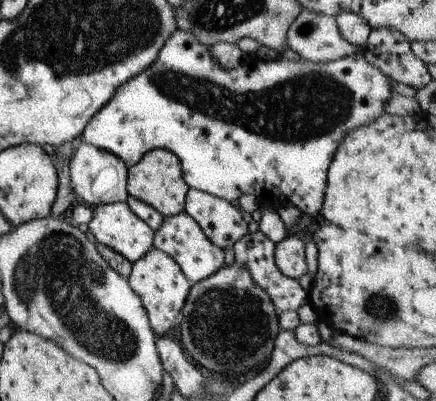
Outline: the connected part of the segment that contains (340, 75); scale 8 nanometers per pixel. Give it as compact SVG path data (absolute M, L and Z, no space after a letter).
M175 30L157 51L155 60L143 71L123 83L121 87L117 87L111 98L89 119L89 122L82 128L81 143L90 144L114 154L126 164L127 168L139 162L140 158L151 149L165 149L179 159L182 179L188 188L212 194L232 204L236 203L239 196L243 196L243 194L251 194L251 196L255 196L257 201L265 197L275 197L275 200L279 199L281 207L284 206L283 204L290 204L298 208L303 215L312 217L319 214L321 210L326 187L326 172L339 141L352 128L367 124L383 113L384 104L392 94L388 78L365 60L360 48L348 57L326 63L314 63L301 58L294 61L279 55L274 59L261 59L256 55L245 55L235 68L228 70L217 66L214 59L212 60L209 56L209 48L199 44L194 35L187 31Z

